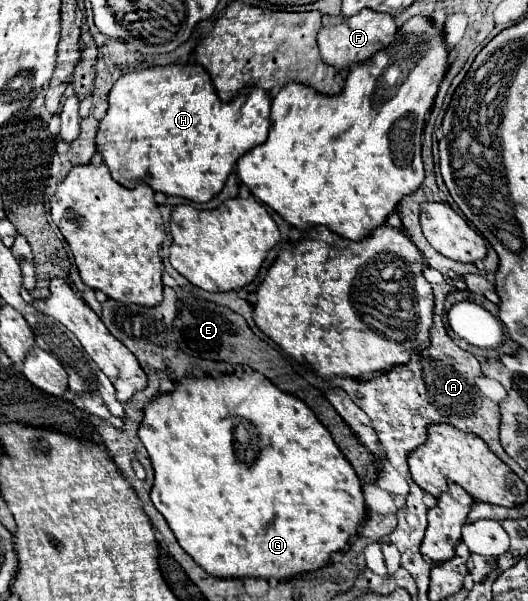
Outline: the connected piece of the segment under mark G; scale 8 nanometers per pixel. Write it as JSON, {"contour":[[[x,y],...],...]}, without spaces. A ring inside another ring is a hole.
{"contour":[[[245,372],[243,376],[227,374],[223,380],[183,378],[177,384],[175,392],[161,394],[147,404],[145,418],[139,428],[139,438],[145,444],[153,470],[155,470],[155,484],[151,490],[151,500],[153,500],[155,508],[167,520],[179,546],[183,546],[183,550],[191,558],[195,558],[195,562],[209,576],[213,574],[215,578],[263,578],[263,580],[275,578],[275,580],[283,582],[283,580],[289,580],[303,572],[315,572],[315,570],[327,566],[333,552],[339,552],[347,546],[349,538],[357,534],[359,524],[367,516],[363,490],[361,490],[361,482],[355,474],[355,468],[339,452],[329,430],[317,420],[317,416],[309,410],[309,406],[305,402],[281,392],[275,384],[271,384],[259,372]]]}

